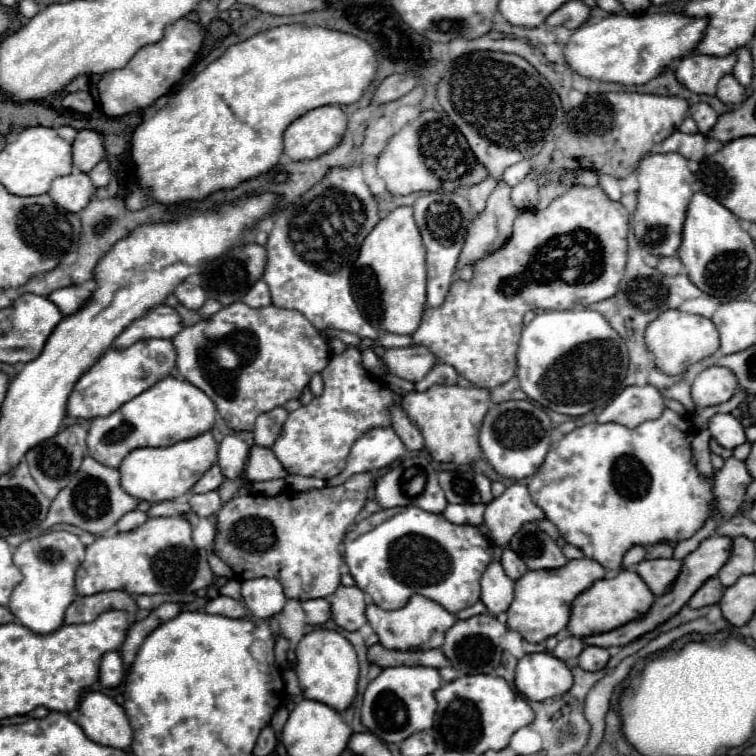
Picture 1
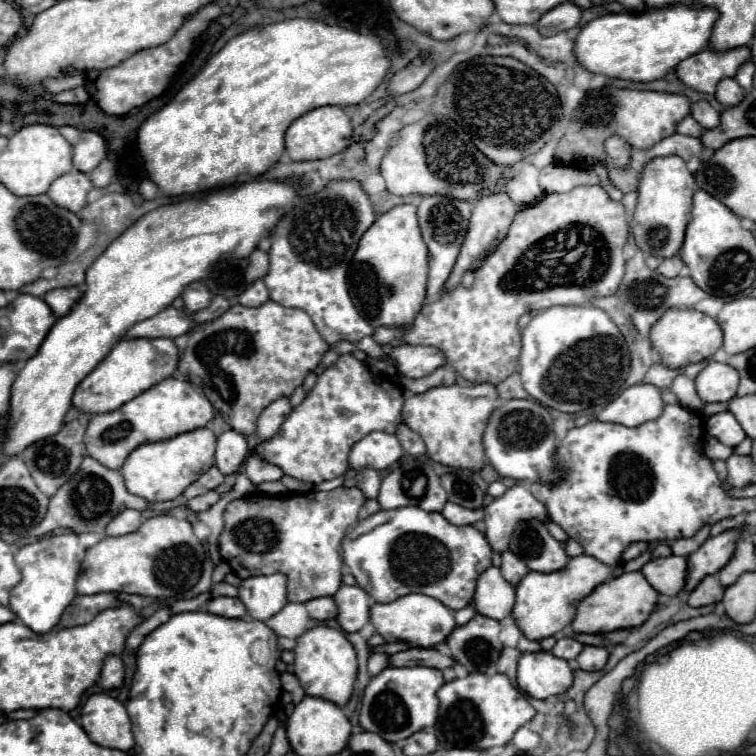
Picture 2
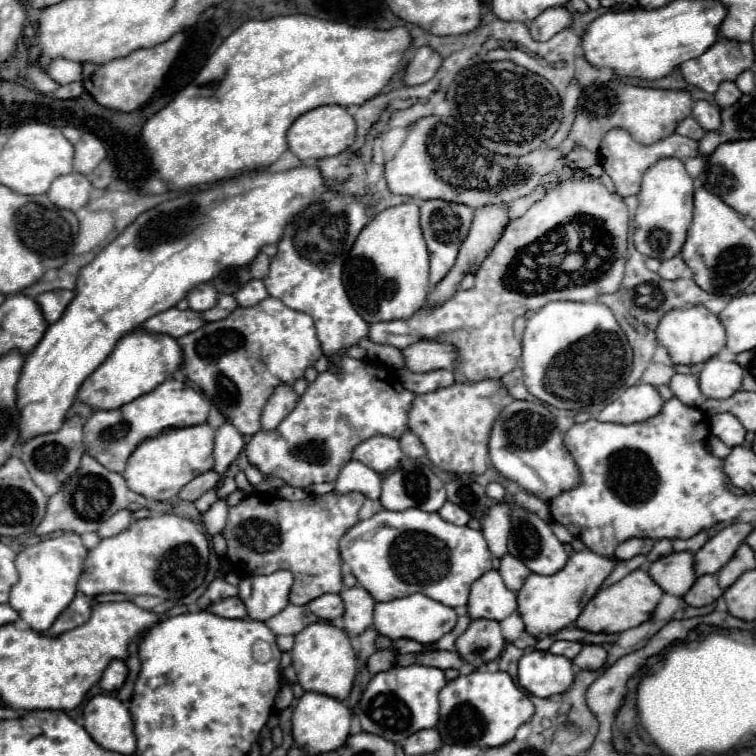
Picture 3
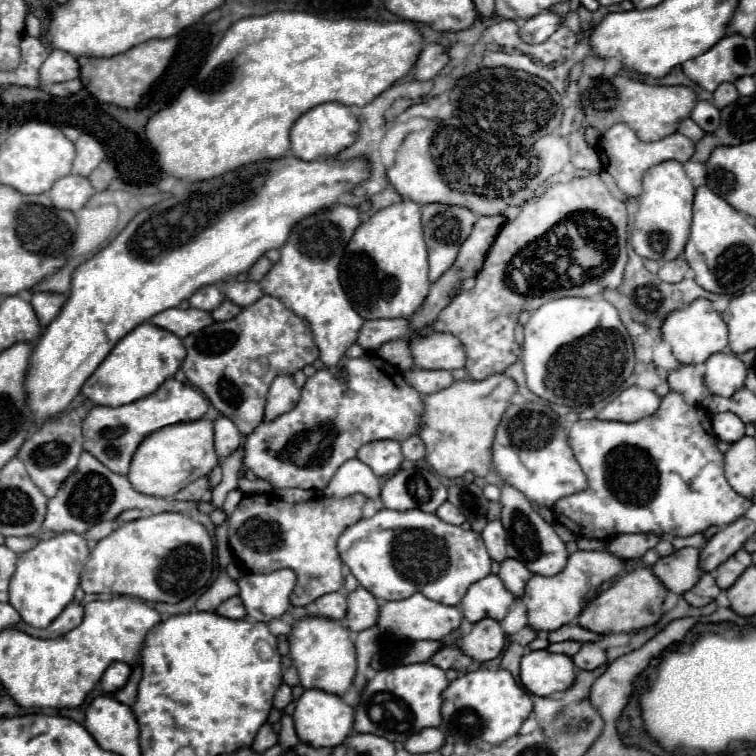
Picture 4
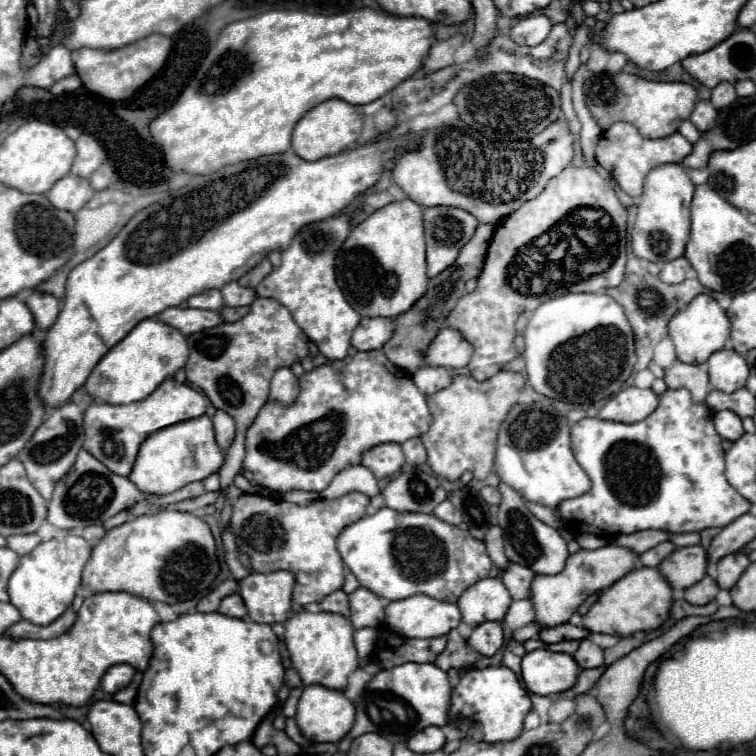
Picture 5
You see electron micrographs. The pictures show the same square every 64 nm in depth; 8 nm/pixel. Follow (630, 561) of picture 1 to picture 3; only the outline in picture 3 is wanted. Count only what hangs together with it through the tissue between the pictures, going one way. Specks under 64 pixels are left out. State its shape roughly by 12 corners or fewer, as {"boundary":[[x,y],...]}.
{"boundary":[[628,538],[616,546],[616,560],[648,554],[652,538]]}

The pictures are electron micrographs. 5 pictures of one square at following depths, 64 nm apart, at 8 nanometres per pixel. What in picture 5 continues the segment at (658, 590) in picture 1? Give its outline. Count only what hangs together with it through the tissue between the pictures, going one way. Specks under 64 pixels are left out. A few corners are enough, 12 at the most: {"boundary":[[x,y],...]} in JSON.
{"boundary":[[702,546],[676,548],[658,570],[672,588],[702,580],[708,554]]}

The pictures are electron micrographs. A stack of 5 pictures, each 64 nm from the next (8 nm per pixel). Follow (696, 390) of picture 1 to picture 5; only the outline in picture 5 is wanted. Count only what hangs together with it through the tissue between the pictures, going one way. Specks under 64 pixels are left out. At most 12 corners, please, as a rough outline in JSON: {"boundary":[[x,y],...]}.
{"boundary":[[732,348],[708,358],[710,384],[722,392],[744,388],[748,364]]}

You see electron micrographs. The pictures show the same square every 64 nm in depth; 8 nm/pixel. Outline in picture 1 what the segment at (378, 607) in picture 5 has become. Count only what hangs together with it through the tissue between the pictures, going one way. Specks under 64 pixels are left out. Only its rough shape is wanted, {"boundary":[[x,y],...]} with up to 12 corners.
{"boundary":[[340,586],[330,598],[342,630],[366,624],[368,598],[358,586]]}

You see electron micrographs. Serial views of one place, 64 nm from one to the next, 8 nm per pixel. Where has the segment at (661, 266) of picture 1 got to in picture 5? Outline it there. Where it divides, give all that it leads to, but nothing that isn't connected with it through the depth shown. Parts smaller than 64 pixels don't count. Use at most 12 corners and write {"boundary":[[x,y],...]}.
{"boundary":[[676,258],[664,264],[660,280],[680,284],[686,280],[690,262]]}

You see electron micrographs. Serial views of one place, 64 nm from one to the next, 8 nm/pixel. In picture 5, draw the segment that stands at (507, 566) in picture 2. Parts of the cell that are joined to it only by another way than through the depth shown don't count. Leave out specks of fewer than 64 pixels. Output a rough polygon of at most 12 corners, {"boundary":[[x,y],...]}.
{"boundary":[[510,562],[502,582],[514,600],[530,598],[530,568]]}

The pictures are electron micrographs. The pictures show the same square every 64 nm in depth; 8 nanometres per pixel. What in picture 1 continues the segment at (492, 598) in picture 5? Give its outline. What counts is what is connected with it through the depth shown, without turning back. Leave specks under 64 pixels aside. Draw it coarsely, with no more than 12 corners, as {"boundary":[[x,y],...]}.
{"boundary":[[492,562],[480,578],[480,600],[492,616],[514,600],[514,582]]}

